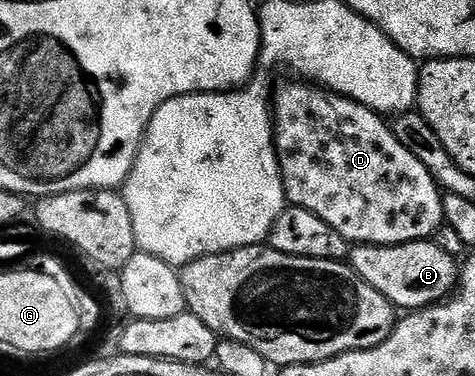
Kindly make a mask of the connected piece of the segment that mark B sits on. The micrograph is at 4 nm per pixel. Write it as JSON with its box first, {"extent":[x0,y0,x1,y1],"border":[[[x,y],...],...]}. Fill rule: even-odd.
{"extent":[350,239,459,309],"border":[[[420,239],[405,245],[355,245],[350,254],[353,273],[386,296],[397,309],[423,309],[449,297],[459,281],[459,267],[456,268],[451,256],[435,242]]]}

